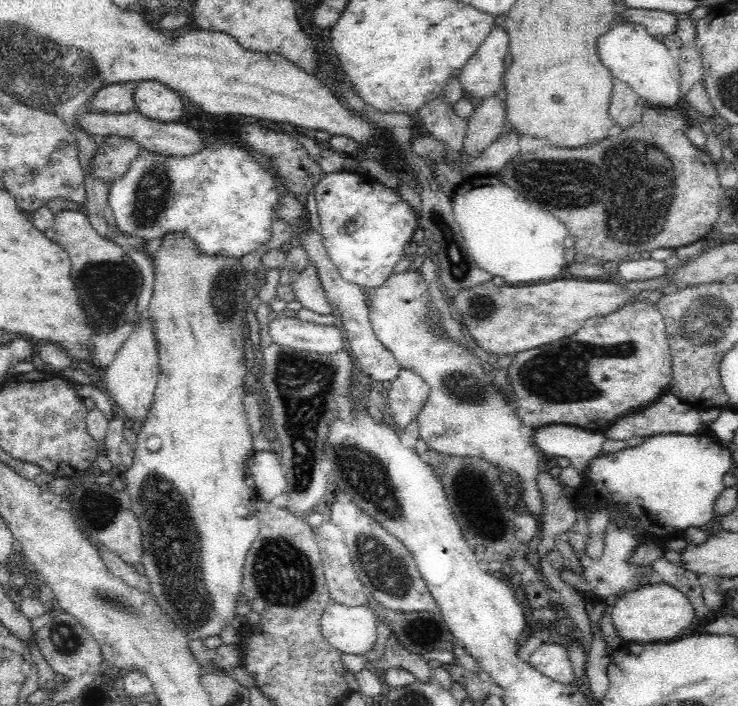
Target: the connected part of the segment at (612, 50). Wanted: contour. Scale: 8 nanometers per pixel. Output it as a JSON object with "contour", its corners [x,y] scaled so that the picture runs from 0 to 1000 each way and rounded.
{"contour":[[[833,31],[828,42],[810,54],[809,74],[833,113],[851,119],[879,150],[919,150],[923,132],[917,78],[878,50],[875,38],[856,31]]]}

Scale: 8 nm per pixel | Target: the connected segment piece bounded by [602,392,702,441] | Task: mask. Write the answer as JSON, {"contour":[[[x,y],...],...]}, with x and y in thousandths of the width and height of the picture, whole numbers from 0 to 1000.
{"contour":[[[905,555],[894,561],[889,569],[881,569],[873,578],[859,581],[851,589],[843,589],[832,595],[829,603],[824,603],[818,618],[827,623],[848,625],[856,618],[869,618],[879,620],[889,615],[947,615],[947,606],[951,603],[950,593],[946,588],[947,579],[942,579],[935,572],[921,567],[913,558]]]}

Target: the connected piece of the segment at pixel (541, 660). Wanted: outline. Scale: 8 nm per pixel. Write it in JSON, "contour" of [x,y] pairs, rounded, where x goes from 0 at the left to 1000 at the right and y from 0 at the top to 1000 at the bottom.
{"contour":[[[734,911],[718,926],[717,941],[740,960],[762,969],[780,969],[767,916],[756,911]]]}

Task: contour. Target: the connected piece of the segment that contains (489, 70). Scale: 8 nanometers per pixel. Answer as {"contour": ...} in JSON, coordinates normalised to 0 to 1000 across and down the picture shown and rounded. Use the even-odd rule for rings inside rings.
{"contour":[[[667,38],[648,72],[621,99],[630,135],[642,146],[667,136],[675,137],[679,118],[683,122],[683,82],[691,64],[686,45],[683,38]]]}

